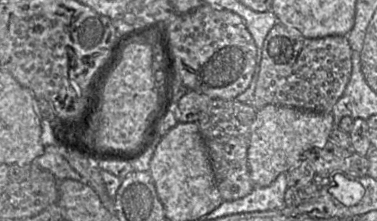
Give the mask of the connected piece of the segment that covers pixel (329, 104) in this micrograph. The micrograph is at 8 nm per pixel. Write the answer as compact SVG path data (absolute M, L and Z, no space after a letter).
M277 22L262 48L252 106L258 111L268 104L316 113L332 113L351 75L351 48L346 36L307 38Z

